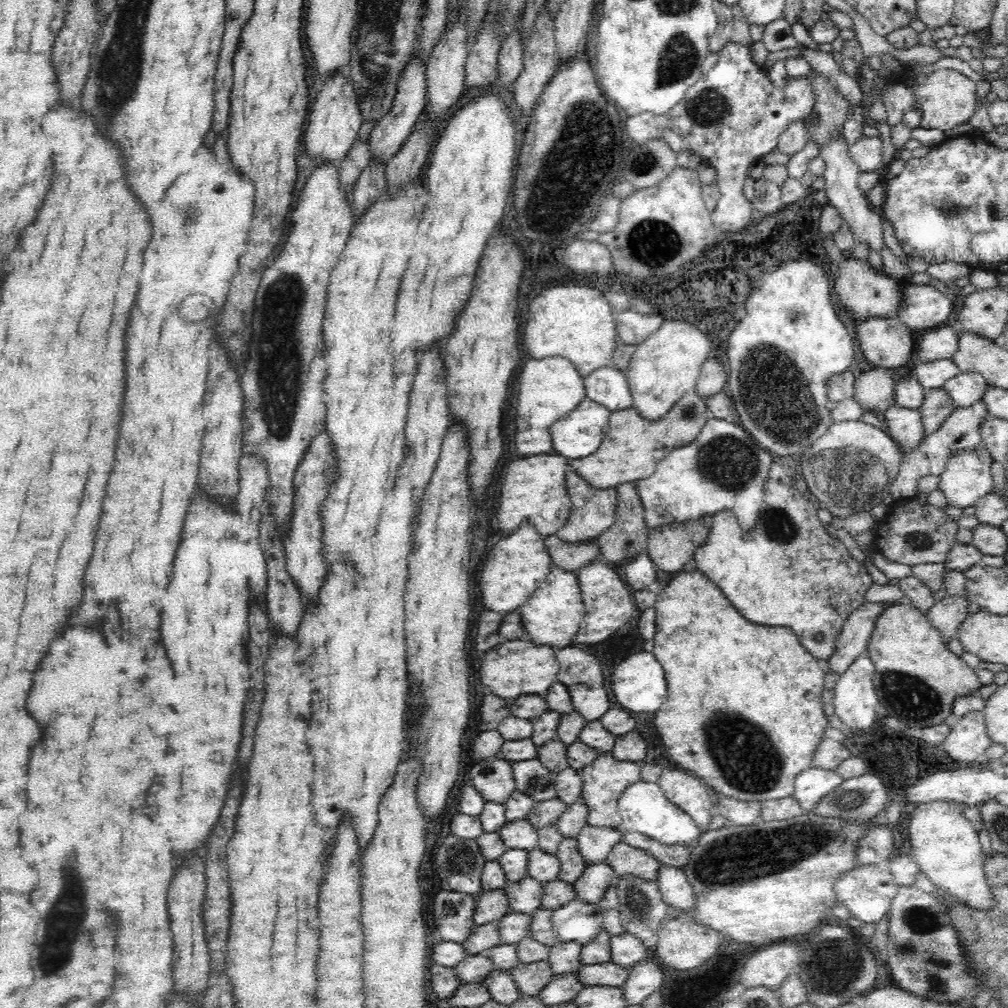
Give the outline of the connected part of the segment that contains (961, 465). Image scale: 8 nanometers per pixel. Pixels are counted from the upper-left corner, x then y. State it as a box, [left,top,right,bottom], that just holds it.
[938,450,994,509]

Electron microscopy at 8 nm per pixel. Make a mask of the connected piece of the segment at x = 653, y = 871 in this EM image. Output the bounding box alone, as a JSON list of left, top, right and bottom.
[605,842,662,881]

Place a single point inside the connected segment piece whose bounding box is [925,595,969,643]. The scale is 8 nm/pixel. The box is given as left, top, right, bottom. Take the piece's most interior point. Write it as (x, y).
(946, 614)

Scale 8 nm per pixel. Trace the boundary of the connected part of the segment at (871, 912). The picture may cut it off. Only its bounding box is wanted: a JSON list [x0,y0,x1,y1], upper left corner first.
[834,865,898,924]

